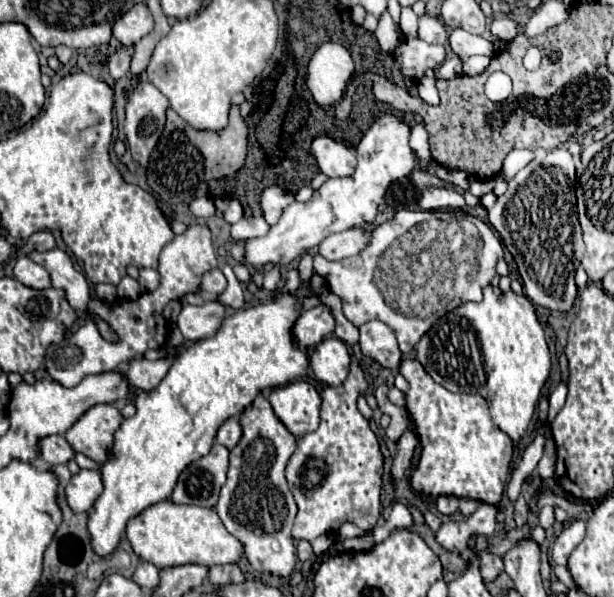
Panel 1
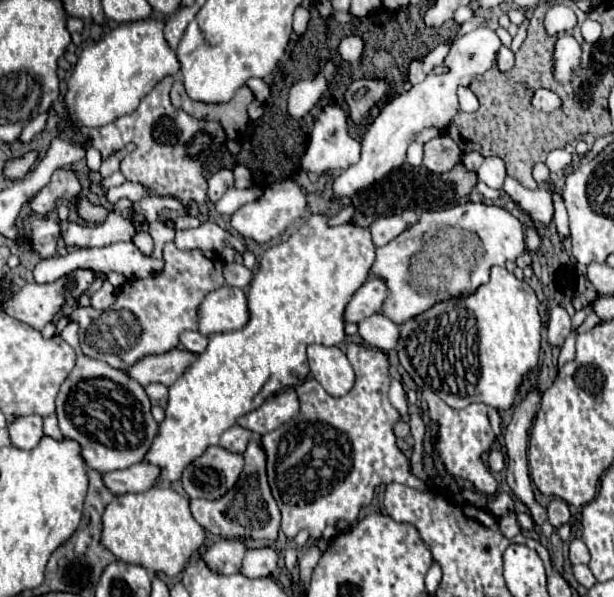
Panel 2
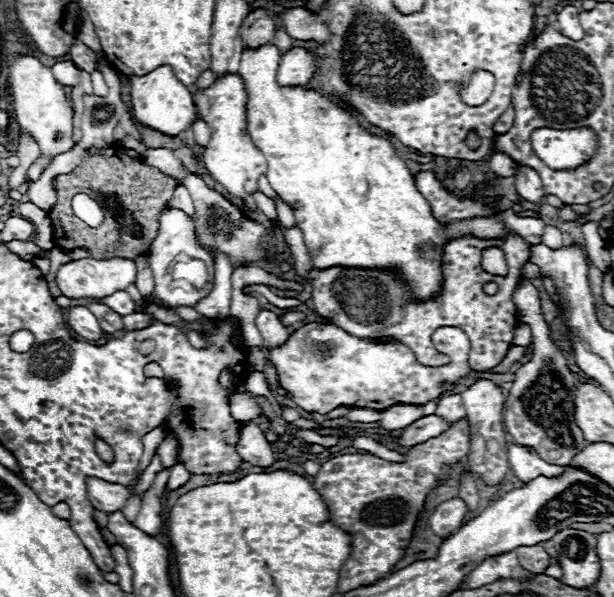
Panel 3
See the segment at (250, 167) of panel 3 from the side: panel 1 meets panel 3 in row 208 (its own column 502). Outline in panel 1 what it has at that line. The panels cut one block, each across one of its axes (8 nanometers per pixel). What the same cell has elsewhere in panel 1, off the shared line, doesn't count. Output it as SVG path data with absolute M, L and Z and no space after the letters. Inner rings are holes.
M400 210L392 220L372 230L368 246L352 256L338 262L328 262L322 256L314 256L314 270L326 280L330 292L340 296L344 316L354 324L366 320L382 320L396 334L402 354L410 354L418 340L430 330L430 326L446 312L472 300L482 300L482 288L496 276L496 262L502 258L504 246L496 232L478 218L470 218L462 210Z

